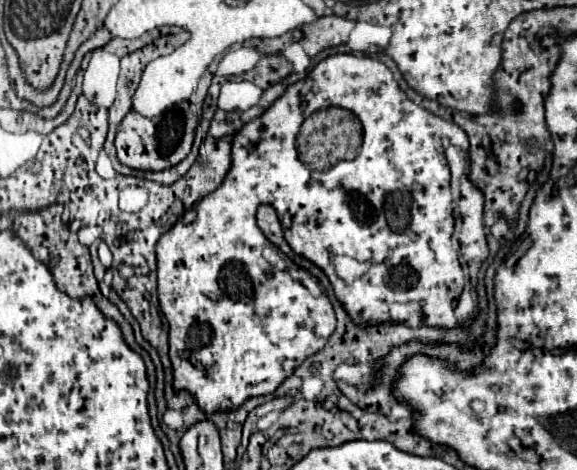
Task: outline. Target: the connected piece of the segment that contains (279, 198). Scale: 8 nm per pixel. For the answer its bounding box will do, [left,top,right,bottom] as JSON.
[156,53,488,413]

